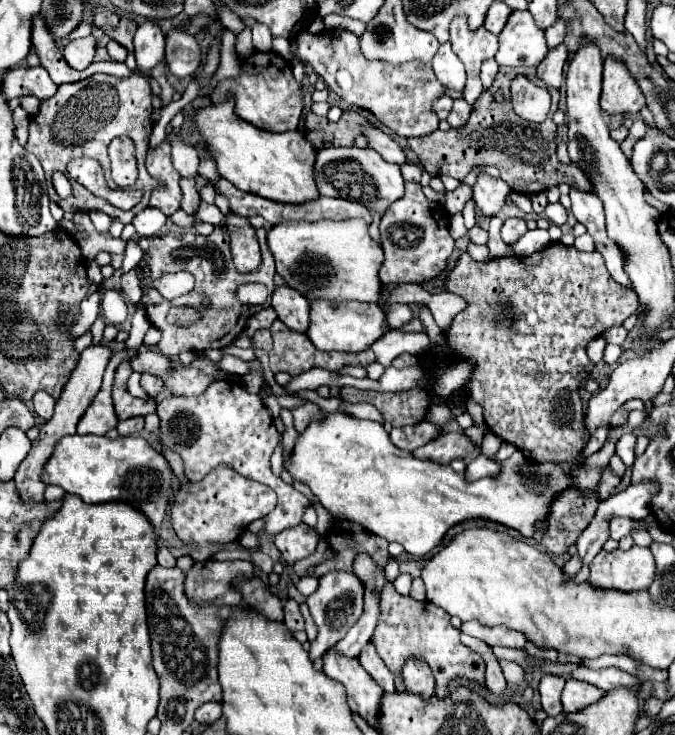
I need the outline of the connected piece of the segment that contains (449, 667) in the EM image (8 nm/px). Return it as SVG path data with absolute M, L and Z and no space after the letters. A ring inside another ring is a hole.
M387 583L382 591L380 609L384 609L382 618L374 630L372 642L378 656L384 660L386 668L394 674L396 692L404 690L402 684L402 664L408 656L426 658L428 666L436 678L436 694L444 698L448 694L448 684L458 676L466 676L478 684L484 684L484 660L480 654L470 650L460 642L460 630L450 624L450 614L430 602L418 602L409 596L396 592L393 583Z

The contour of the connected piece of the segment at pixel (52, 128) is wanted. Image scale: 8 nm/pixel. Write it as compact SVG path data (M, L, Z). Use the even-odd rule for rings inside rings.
M134 70L128 78L116 78L116 76L108 76L108 74L94 74L92 78L80 80L80 82L72 82L72 84L62 84L58 88L58 92L42 102L40 112L36 116L32 116L30 120L30 140L26 144L26 150L32 152L44 172L46 172L46 184L48 184L48 196L50 200L54 200L64 212L76 212L76 210L100 210L104 214L108 214L110 218L120 220L122 224L130 224L132 218L144 210L148 206L150 200L150 190L156 190L160 186L160 182L156 178L152 178L146 172L144 166L144 158L146 158L146 142L152 130L152 122L150 122L150 114L152 114L152 88L150 88L150 80L146 74ZM116 136L128 136L132 138L134 146L136 146L136 162L138 162L138 180L132 187L126 188L132 190L144 190L144 196L140 200L138 206L134 206L132 210L124 212L120 208L110 206L104 198L98 198L94 194L90 194L84 186L80 186L78 182L72 182L72 196L62 200L54 186L52 186L52 172L66 172L66 164L72 158L78 156L88 156L88 158L96 158L102 168L104 168L104 176L110 189L120 189L110 181L110 160L108 160L108 146Z

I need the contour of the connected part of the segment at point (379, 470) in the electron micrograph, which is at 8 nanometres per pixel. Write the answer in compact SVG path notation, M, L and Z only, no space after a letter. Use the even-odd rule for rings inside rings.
M342 412L326 414L322 422L312 422L298 436L294 454L288 460L288 470L296 480L308 484L312 494L318 496L318 500L334 518L356 522L376 536L386 538L388 542L398 542L414 558L424 558L442 542L452 526L470 518L490 520L518 530L524 538L534 538L536 524L548 518L552 500L566 488L576 486L570 472L566 472L566 468L562 468L560 464L530 462L520 454L520 450L516 450L508 460L500 462L500 472L496 476L468 482L464 472L454 472L446 464L420 460L412 452L398 450L390 442L390 436L382 428L382 424L372 420L358 420Z

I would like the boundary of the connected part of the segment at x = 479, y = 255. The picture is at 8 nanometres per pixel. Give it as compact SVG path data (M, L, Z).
M468 244L468 254L472 260L476 262L488 262L490 260L490 252L486 246L476 246L476 244Z

